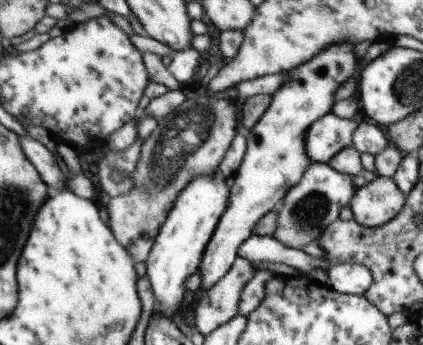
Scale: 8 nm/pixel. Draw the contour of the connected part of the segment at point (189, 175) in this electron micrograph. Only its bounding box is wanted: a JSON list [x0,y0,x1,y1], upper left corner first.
[105,89,236,262]

